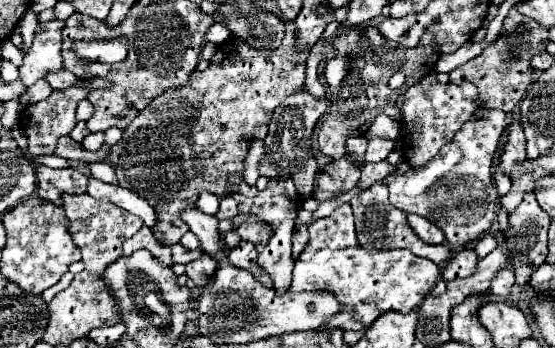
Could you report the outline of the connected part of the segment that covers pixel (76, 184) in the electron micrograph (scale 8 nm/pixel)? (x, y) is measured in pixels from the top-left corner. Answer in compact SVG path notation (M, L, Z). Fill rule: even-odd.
M35 164L37 168L37 194L43 200L53 202L55 206L61 204L61 196L63 194L83 194L87 190L89 178L85 174L81 174L79 170L71 170L71 168L63 168L63 170L55 170L55 168L47 168L43 164Z

